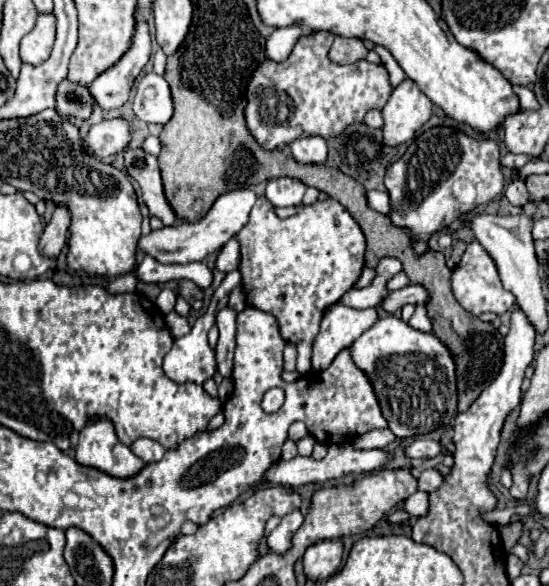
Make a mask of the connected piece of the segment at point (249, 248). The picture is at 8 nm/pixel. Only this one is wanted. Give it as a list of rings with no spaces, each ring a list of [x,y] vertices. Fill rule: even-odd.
[[[258,197],[250,213],[248,225],[240,233],[236,233],[236,239],[240,241],[240,253],[242,253],[238,271],[242,275],[242,291],[246,295],[246,305],[276,317],[282,339],[296,345],[298,349],[296,371],[300,375],[308,373],[312,359],[312,345],[318,335],[320,321],[326,309],[338,303],[362,273],[366,237],[360,225],[336,199],[316,201],[314,205],[306,205],[302,213],[292,215],[288,219],[280,219],[274,213],[274,205],[266,197]]]

